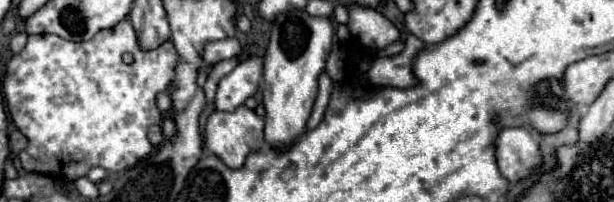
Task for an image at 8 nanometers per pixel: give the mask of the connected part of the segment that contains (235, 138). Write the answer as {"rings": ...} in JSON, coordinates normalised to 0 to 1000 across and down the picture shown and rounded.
{"rings":[[[397,520],[388,530],[384,550],[349,550],[342,579],[339,579],[339,609],[336,609],[336,728],[352,767],[358,777],[371,827],[394,827],[401,777],[414,748],[423,748],[427,718],[430,718],[430,589],[420,579],[414,550],[401,540]]]}

